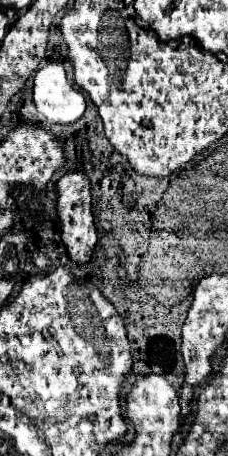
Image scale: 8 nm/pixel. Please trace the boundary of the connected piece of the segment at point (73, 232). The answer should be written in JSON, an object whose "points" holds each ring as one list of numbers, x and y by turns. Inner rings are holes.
{"points":[[83,169,67,171,59,181,57,181,57,215,61,221,61,239,67,247,67,255,77,261,77,263,87,263,93,247,97,243,95,235,95,223,93,223,93,213,91,213,91,183,89,177]]}

